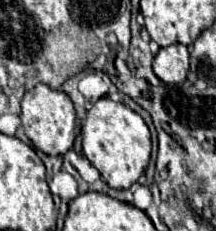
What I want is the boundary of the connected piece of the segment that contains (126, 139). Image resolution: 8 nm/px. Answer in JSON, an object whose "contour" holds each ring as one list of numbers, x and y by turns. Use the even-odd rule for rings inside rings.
{"contour":[[100,98,82,122,82,154,92,166,98,168,102,180,110,188,130,188,146,170,150,162,152,140,150,130,140,114,126,108,122,102]]}

